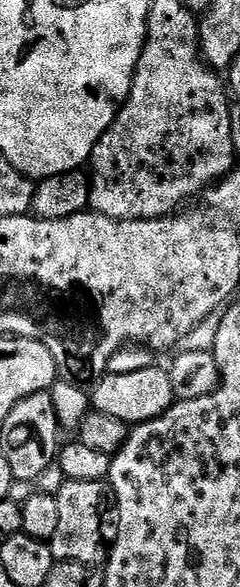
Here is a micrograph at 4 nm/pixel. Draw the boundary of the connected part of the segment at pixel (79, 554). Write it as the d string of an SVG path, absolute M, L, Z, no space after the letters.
M67 480L55 496L58 506L57 533L49 541L56 560L69 563L103 565L109 554L109 535L103 532L107 510L112 510L113 496L110 482Z

